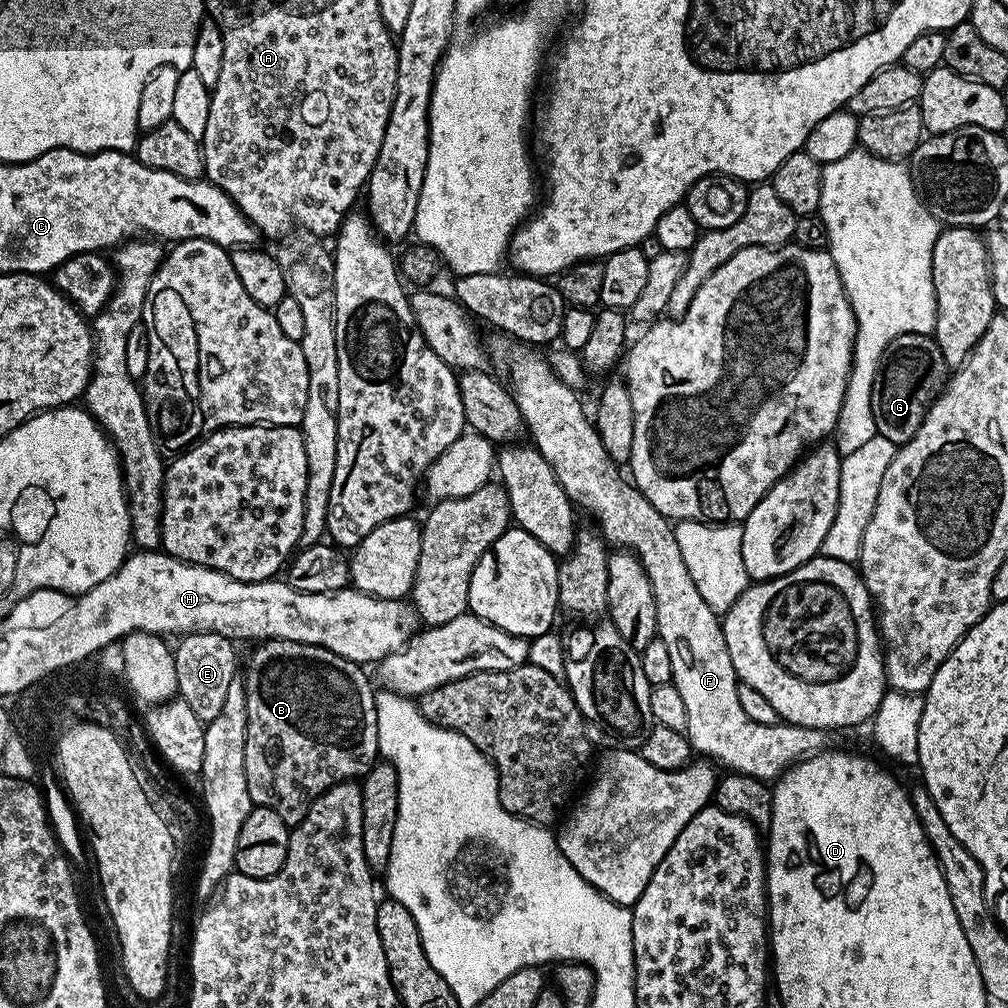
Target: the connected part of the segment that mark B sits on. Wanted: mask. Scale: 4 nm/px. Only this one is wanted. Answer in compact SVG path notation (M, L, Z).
M265 640L257 643L248 660L248 672L243 673L246 686L246 710L248 721L246 722L246 786L250 790L250 798L253 805L269 808L282 818L290 826L295 826L306 818L310 806L316 797L330 790L336 784L356 782L363 778L378 762L380 747L378 746L378 714L376 713L376 692L374 684L368 681L368 676L363 667L355 664L353 660L342 658L330 650L326 650L317 644L303 644L302 642L290 642L289 640Z

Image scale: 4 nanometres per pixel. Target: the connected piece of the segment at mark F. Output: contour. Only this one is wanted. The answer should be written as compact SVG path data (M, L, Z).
M528 346L514 347L505 354L504 364L512 368L510 391L518 402L527 435L532 435L531 443L542 454L542 458L550 462L550 470L554 470L562 490L566 490L573 505L578 506L581 513L589 512L596 519L595 527L604 537L604 543L616 550L631 550L646 570L646 578L650 578L656 607L656 634L658 639L666 642L666 650L670 650L670 663L674 665L671 684L678 690L678 694L682 694L682 703L686 706L688 743L699 755L700 752L704 755L701 757L717 765L725 764L725 769L750 774L765 782L775 781L800 760L825 751L829 747L829 733L825 729L783 722L759 724L743 712L742 705L738 703L738 677L734 662L730 662L730 650L726 650L721 617L708 605L706 598L698 594L698 586L694 586L694 578L690 578L690 570L686 570L686 562L682 562L682 550L678 550L675 527L667 516L650 506L648 499L636 489L631 479L626 478L625 473L624 476L620 473L623 471L610 458L610 454L606 454L606 446L602 446L602 438L598 438L595 423L589 413L588 416L584 413L584 404L576 397L577 389L562 383L552 371L549 361L545 357L543 360L536 353L539 351Z

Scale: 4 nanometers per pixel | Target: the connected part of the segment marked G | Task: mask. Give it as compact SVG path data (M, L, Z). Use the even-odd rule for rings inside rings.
M911 332L894 338L894 342L890 342L890 346L884 352L884 359L880 361L880 369L874 378L872 405L874 406L874 422L879 436L890 438L890 442L894 442L897 446L910 442L910 438L914 438L914 434L918 434L918 426L922 426L928 409L932 407L937 396L943 392L949 376L950 367L944 361L942 350L931 335L923 336L917 332Z

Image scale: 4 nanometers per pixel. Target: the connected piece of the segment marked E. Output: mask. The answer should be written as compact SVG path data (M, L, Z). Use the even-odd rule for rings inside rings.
M189 632L175 645L176 686L179 699L184 700L205 722L212 720L222 711L222 701L230 682L238 675L236 668L237 645L222 634L213 632Z

